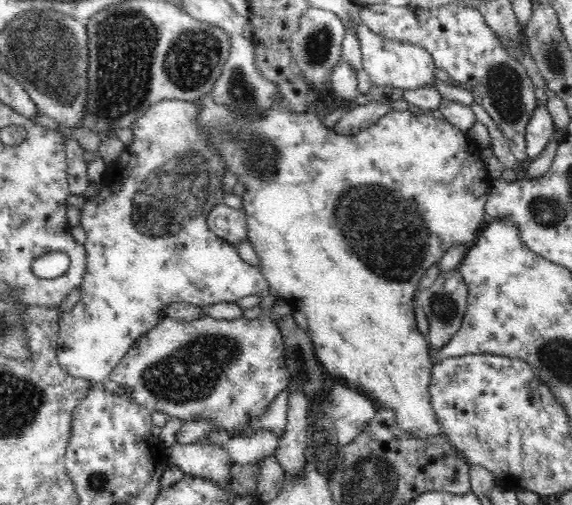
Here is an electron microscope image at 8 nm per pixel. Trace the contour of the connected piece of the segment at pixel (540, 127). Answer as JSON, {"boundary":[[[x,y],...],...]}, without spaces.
{"boundary":[[[540,103],[540,106],[534,109],[534,115],[526,127],[527,158],[531,163],[554,139],[554,135],[556,135],[556,128],[554,128],[552,117],[545,105]]]}

